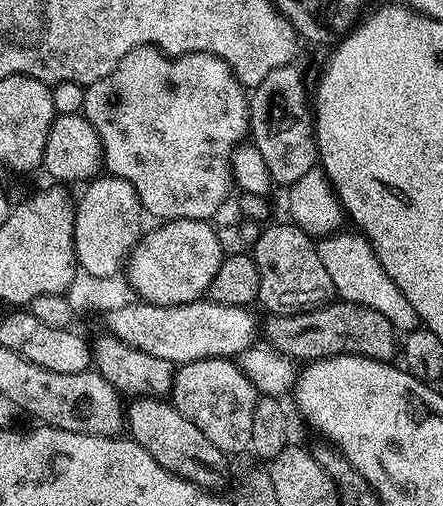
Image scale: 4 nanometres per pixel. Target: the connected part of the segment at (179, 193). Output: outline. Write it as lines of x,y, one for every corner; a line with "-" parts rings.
139,47
117,65
116,70
98,81
87,84
84,93
84,110
82,112
85,119
94,125
94,129
100,138
102,149
104,150
104,167
107,174
117,175
120,179
130,181
140,198
141,208
148,211
156,218
156,221
167,221
169,219
202,219
211,220
212,214
223,205
228,199
228,190
233,190
232,181
232,149
234,145
245,142
249,134
248,125
248,99
245,88
241,87
236,76
231,69
220,59
213,55
177,55
175,57
165,55
164,52
156,50
155,47

